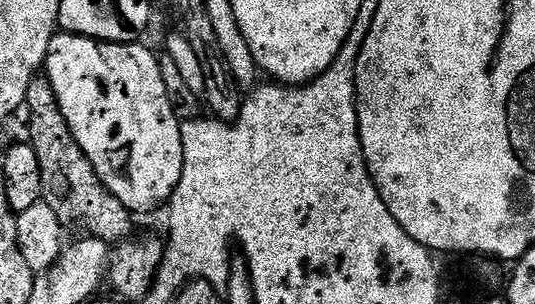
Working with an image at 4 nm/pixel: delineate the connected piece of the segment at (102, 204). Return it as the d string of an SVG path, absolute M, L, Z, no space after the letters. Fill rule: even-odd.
M39 74L32 80L27 88L25 108L30 112L28 139L38 155L39 170L42 171L42 203L50 206L64 227L81 224L90 237L108 244L130 239L134 235L134 215L107 190L106 184L95 174L90 159L67 126L54 87L47 76Z

